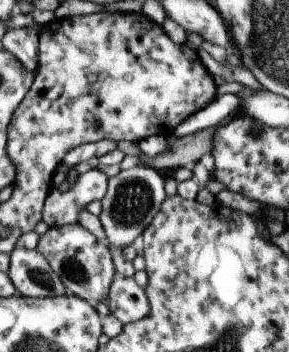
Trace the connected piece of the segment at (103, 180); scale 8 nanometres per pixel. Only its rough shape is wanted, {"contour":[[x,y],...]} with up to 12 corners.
{"contour":[[91,169],[67,192],[53,189],[43,211],[49,227],[80,222],[81,210],[103,200],[105,172]]}

